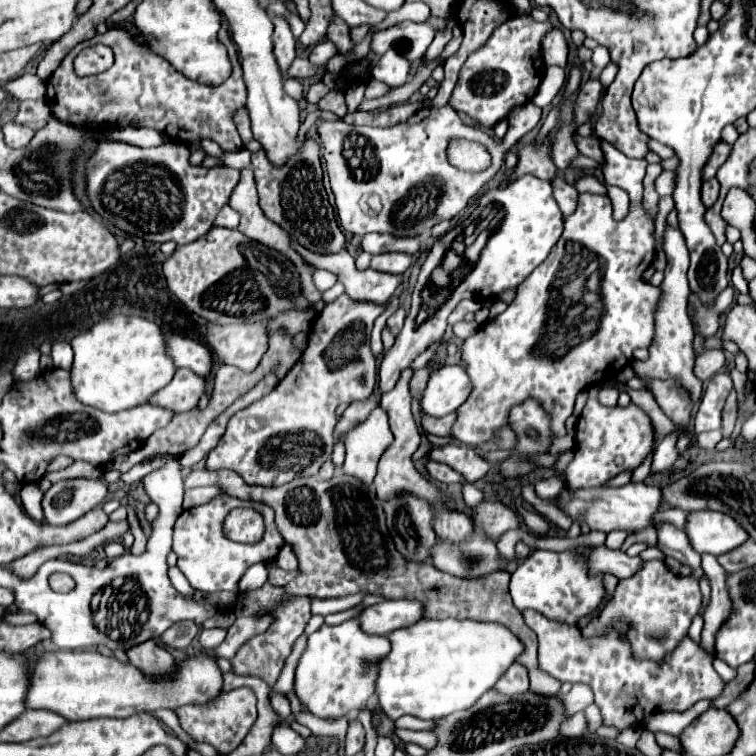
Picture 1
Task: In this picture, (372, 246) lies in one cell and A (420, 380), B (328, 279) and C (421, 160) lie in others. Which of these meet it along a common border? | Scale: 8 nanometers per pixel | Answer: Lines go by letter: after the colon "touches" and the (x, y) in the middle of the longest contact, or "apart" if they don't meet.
A: apart
B: apart
C: touches (392, 234)

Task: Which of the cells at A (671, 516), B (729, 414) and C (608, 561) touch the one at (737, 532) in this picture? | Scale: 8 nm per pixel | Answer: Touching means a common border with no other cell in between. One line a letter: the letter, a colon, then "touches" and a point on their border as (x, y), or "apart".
A: touches (685, 521)
B: apart
C: apart

